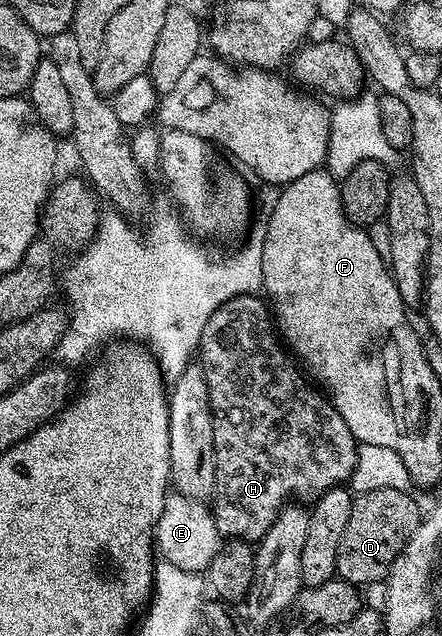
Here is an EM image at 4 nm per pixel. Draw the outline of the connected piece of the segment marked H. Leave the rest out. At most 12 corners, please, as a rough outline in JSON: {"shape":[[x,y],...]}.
{"shape":[[267,303],[204,324],[223,539],[354,473],[360,443],[306,383]]}

